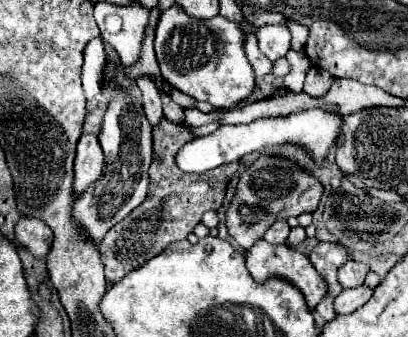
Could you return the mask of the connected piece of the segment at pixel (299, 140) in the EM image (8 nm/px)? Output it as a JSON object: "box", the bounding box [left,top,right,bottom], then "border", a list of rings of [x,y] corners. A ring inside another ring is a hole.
{"box":[175,109,341,173],"border":[[[309,109],[309,111],[293,113],[285,119],[279,117],[279,119],[259,119],[249,125],[223,125],[209,135],[195,137],[193,141],[185,143],[185,147],[181,147],[181,151],[177,151],[175,163],[185,173],[205,173],[209,169],[223,165],[223,163],[233,163],[247,153],[263,151],[263,149],[267,149],[271,145],[279,145],[283,141],[303,145],[315,157],[315,161],[321,163],[327,157],[329,147],[337,141],[339,133],[341,133],[341,117],[339,115],[329,115],[321,109]]]}

